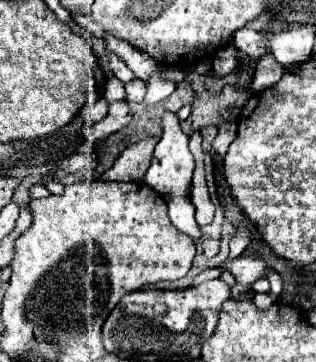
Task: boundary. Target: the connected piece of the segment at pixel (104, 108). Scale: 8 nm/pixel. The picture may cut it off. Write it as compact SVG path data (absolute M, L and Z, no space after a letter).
M98 99L98 101L90 103L90 105L84 105L82 111L80 111L80 117L90 127L96 125L96 123L100 123L106 115L108 115L108 101L106 99Z

